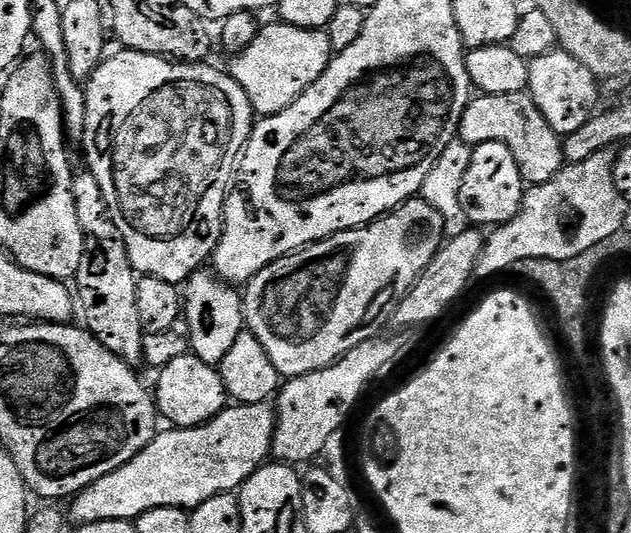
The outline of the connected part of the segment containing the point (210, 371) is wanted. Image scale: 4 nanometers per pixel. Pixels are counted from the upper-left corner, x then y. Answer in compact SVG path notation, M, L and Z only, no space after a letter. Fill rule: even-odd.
M195 354L174 358L170 366L159 369L154 399L161 417L177 428L197 428L223 412L230 397L219 371Z

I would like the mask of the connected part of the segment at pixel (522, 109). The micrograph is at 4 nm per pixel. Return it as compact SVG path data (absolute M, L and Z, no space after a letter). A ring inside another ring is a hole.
M527 91L514 94L476 94L468 101L462 114L459 139L473 146L486 142L502 142L514 154L520 173L529 185L545 184L563 170L564 146L562 137L542 118L542 110Z

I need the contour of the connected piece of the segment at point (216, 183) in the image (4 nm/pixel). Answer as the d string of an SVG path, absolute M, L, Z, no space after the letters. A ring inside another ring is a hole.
M120 50L117 56L109 55L103 64L94 70L94 74L84 89L86 98L86 130L82 147L88 155L87 171L98 178L98 186L102 186L102 194L106 194L106 206L110 206L110 214L114 226L122 234L126 242L128 257L135 271L140 276L162 278L162 282L170 282L177 286L183 285L196 272L201 271L211 261L212 253L220 245L220 235L224 229L224 201L227 200L230 189L234 184L234 177L238 161L244 151L245 144L252 134L254 127L254 113L248 95L238 86L227 71L219 72L211 68L208 62L173 62L162 56L151 56L145 52Z

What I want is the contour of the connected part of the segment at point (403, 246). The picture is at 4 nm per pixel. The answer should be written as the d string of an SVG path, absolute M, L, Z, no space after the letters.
M413 198L387 212L379 220L372 221L371 224L363 224L360 228L339 232L330 238L319 240L317 244L307 244L305 248L299 248L297 252L292 252L289 256L283 256L270 262L270 266L266 266L266 270L262 270L255 278L248 281L242 292L247 331L254 333L258 342L262 342L266 354L270 354L270 362L274 362L281 377L305 376L314 370L329 368L331 364L342 359L347 352L354 350L354 346L372 339L373 336L379 336L385 331L384 323L388 324L393 319L400 300L411 291L418 277L430 266L431 260L435 258L437 252L444 248L445 243L442 214L438 214L438 210L434 210L434 206L430 206L422 198Z

